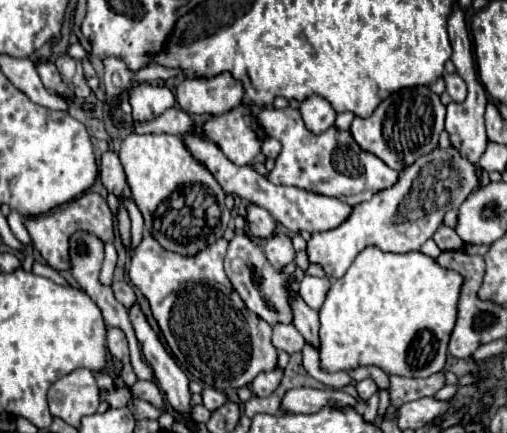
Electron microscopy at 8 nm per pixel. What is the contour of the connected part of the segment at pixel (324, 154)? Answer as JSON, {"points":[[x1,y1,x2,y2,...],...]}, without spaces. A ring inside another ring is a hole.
{"points":[[272,106,264,108,258,114,258,124,268,136,276,138,282,144,282,152,276,158,276,166,268,174,268,180,274,184,296,186,308,192,334,196,340,200,346,200,350,196,370,200,376,192,394,186,400,178,400,174,388,168,380,158,360,150,350,132,340,132,334,126,318,136,308,132,304,128,300,112,290,106,284,110,276,110]]}

